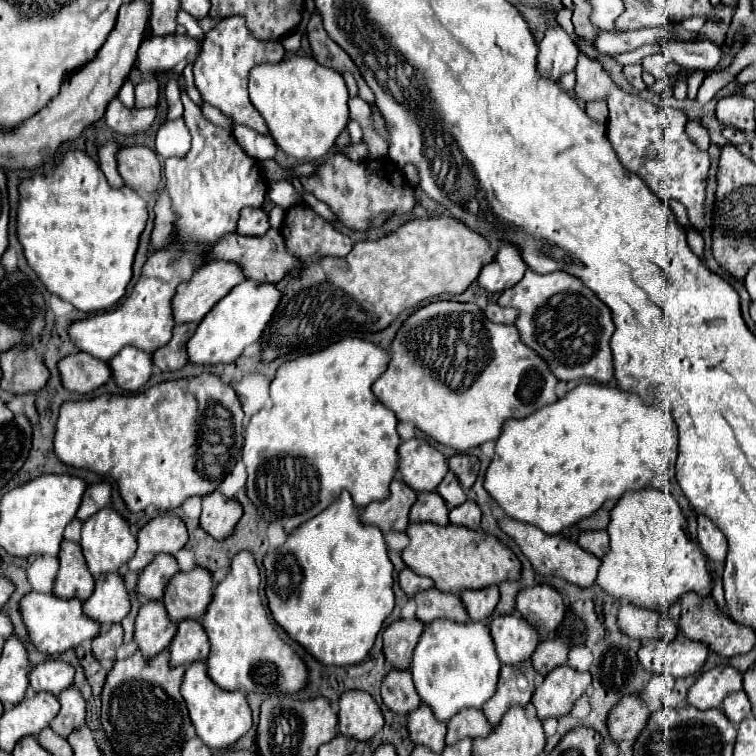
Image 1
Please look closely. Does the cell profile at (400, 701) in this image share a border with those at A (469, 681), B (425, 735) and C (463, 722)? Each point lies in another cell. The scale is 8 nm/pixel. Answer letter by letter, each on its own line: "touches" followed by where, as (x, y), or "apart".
A: touches (414, 686)
B: touches (414, 709)
C: apart

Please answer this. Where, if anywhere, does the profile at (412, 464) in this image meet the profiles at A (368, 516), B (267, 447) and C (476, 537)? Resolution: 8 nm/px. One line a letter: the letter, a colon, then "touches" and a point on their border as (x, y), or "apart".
A: touches (406, 483)
B: touches (397, 458)
C: apart

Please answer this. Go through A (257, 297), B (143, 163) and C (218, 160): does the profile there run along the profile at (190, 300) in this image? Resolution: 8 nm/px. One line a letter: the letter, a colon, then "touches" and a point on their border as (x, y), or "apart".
A: touches (220, 299)
B: apart
C: touches (176, 289)

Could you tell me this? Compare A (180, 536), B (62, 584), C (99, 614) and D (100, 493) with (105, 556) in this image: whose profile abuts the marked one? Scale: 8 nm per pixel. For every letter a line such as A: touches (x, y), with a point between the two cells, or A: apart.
A: touches (134, 551)
B: touches (85, 562)
C: touches (106, 573)
D: touches (96, 512)

